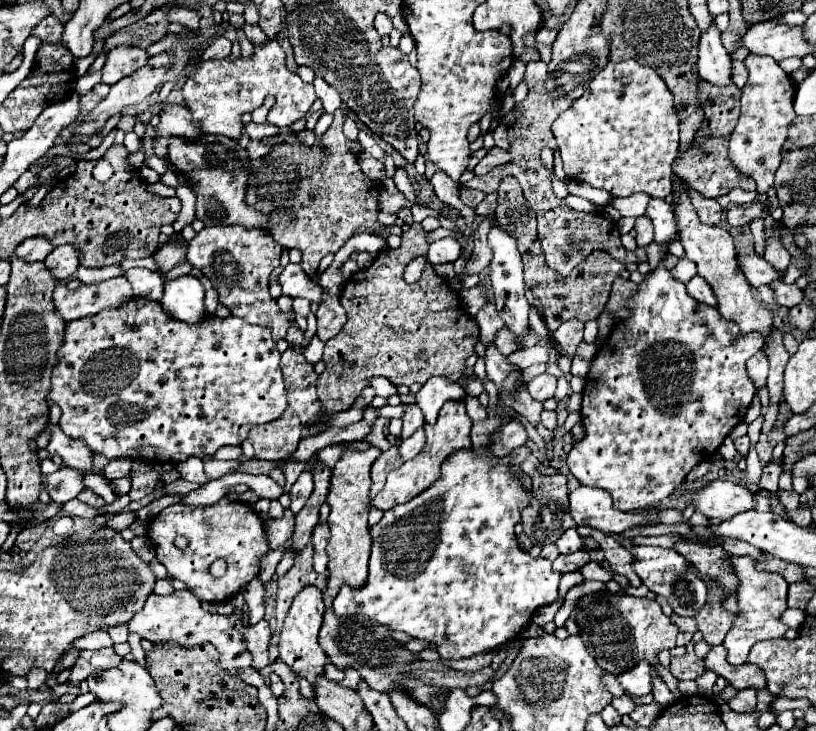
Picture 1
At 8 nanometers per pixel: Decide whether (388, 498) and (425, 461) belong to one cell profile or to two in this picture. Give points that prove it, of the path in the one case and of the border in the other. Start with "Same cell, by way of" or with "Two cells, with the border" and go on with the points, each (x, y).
Same cell, by way of (406, 479)

